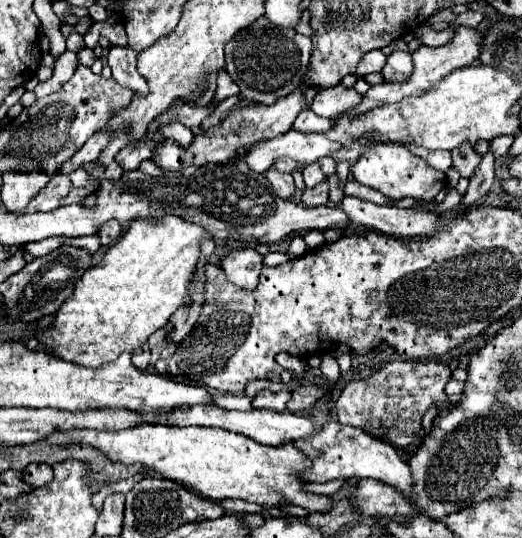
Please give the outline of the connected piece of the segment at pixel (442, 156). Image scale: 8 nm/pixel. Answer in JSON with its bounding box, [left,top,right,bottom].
[407,145,452,172]

